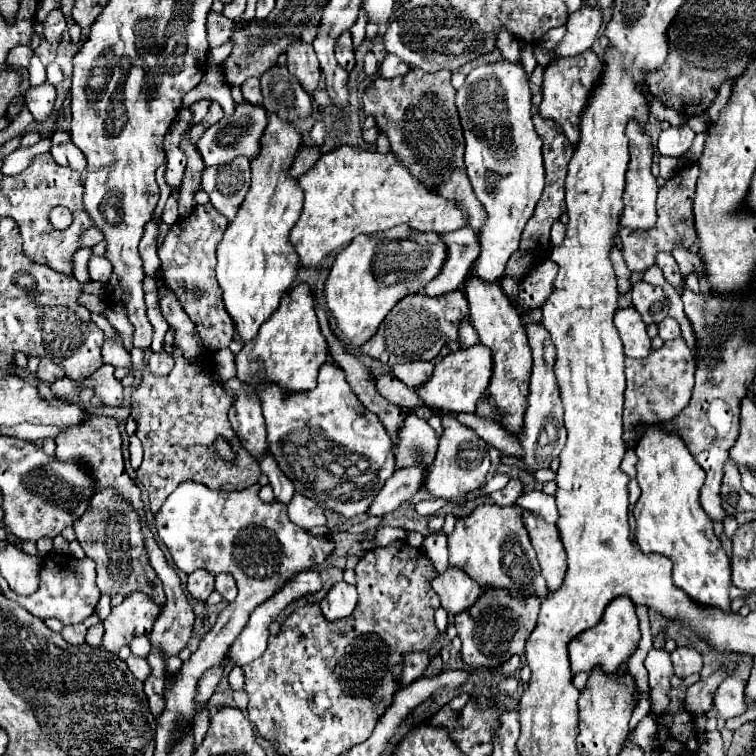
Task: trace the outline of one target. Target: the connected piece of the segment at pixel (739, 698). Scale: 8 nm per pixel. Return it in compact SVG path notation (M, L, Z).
M742 655L734 673L730 677L726 677L714 693L714 707L720 715L720 719L724 719L724 721L730 717L738 717L746 711L744 687L750 677L752 659L754 659L752 655Z

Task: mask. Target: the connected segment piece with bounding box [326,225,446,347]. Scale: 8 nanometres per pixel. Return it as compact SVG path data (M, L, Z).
M408 225L356 237L338 253L326 281L326 301L344 337L354 347L364 345L402 297L420 293L440 273L444 257L446 245L438 233L420 233Z

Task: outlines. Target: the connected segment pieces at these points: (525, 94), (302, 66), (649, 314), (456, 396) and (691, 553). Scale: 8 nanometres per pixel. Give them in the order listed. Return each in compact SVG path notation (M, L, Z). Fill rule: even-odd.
M506 59L482 65L474 69L464 87L456 91L456 109L460 113L460 125L466 139L466 171L476 193L476 199L486 211L486 223L480 227L480 247L482 253L472 265L468 277L478 277L486 283L496 283L504 277L508 257L518 249L524 225L534 213L534 207L544 189L544 165L542 165L542 141L534 131L530 115L530 83L524 73L522 63L510 63ZM488 103L504 103L504 121L512 135L512 145L494 145L488 137L476 131L472 123L474 113L486 113Z
M298 39L284 53L286 53L288 71L302 83L302 87L308 93L312 93L320 79L320 65L318 65L318 57L316 57L312 45L302 43Z
M638 281L632 285L632 307L640 313L646 325L658 325L670 309L664 291L658 285L650 285L646 281Z
M476 343L468 349L458 349L446 355L440 363L436 363L432 379L424 383L416 393L422 397L426 405L438 405L442 411L474 413L480 397L486 395L490 377L492 377L492 351Z
M648 425L636 445L636 481L642 495L634 507L636 541L644 553L660 553L672 561L674 585L694 603L730 611L730 559L712 531L712 519L698 501L706 473L696 465L684 441L674 433L662 433Z

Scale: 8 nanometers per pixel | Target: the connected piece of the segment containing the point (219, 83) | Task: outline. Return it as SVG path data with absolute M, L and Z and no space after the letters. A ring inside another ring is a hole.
M210 65L206 69L206 75L202 77L200 85L196 85L196 89L192 89L190 93L184 95L184 101L182 101L182 107L190 107L194 101L202 99L202 97L208 97L208 99L214 99L222 105L224 113L234 113L234 101L230 97L230 89L228 85L224 83L224 73L222 73L222 65Z

